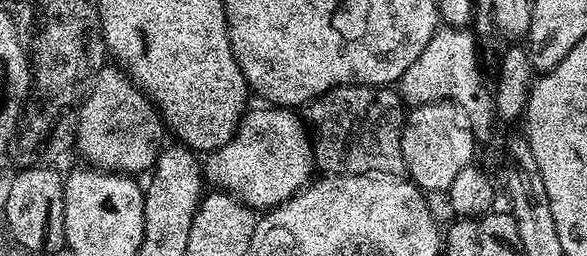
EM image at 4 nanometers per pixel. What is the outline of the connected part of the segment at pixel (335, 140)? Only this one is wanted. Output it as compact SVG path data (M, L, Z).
M338 85L305 106L315 166L326 175L402 175L406 173L402 126L408 116L401 96L390 87Z

